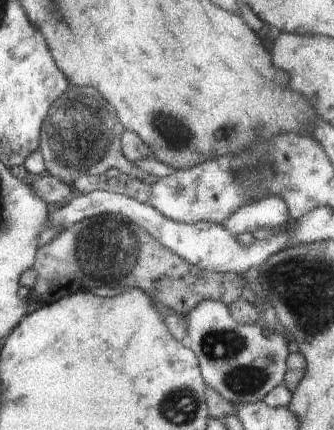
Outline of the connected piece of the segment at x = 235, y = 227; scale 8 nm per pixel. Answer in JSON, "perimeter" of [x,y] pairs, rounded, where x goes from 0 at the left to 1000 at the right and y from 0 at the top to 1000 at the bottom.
{"perimeter":[[[802,456],[719,481],[707,495],[677,505],[662,523],[701,549],[737,540],[754,544],[790,528],[847,533],[868,514],[856,470],[841,458]]]}

